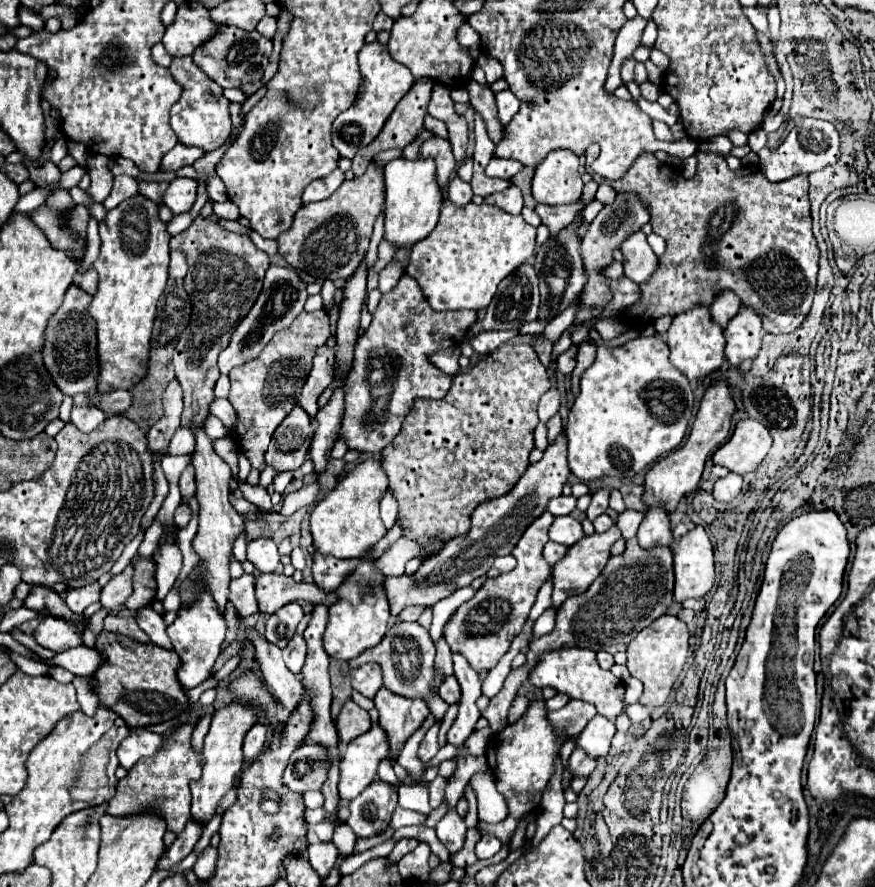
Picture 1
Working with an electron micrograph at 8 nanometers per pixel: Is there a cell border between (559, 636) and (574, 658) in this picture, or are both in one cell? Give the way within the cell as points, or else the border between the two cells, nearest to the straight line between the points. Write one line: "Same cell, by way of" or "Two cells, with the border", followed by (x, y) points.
Two cells, with the border (528, 683), (530, 671), (534, 668), (534, 665), (537, 665), (538, 659), (544, 653), (552, 652), (556, 649), (570, 647), (586, 648), (597, 652)

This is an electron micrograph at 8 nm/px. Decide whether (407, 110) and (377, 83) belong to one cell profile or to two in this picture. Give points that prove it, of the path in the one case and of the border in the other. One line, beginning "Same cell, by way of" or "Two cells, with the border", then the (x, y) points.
Two cells, with the border (366, 147), (366, 145), (369, 145), (379, 137), (386, 121), (389, 120), (390, 115), (404, 98), (404, 95), (410, 91), (416, 79)

